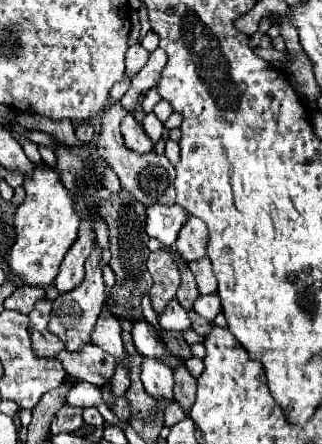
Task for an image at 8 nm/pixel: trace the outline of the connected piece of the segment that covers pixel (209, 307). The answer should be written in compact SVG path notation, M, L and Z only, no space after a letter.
M217 293L199 297L199 299L195 301L195 307L193 307L193 309L195 309L201 317L205 317L207 321L213 321L213 319L217 317L217 313L223 311L223 307L221 307L221 299L219 299Z

